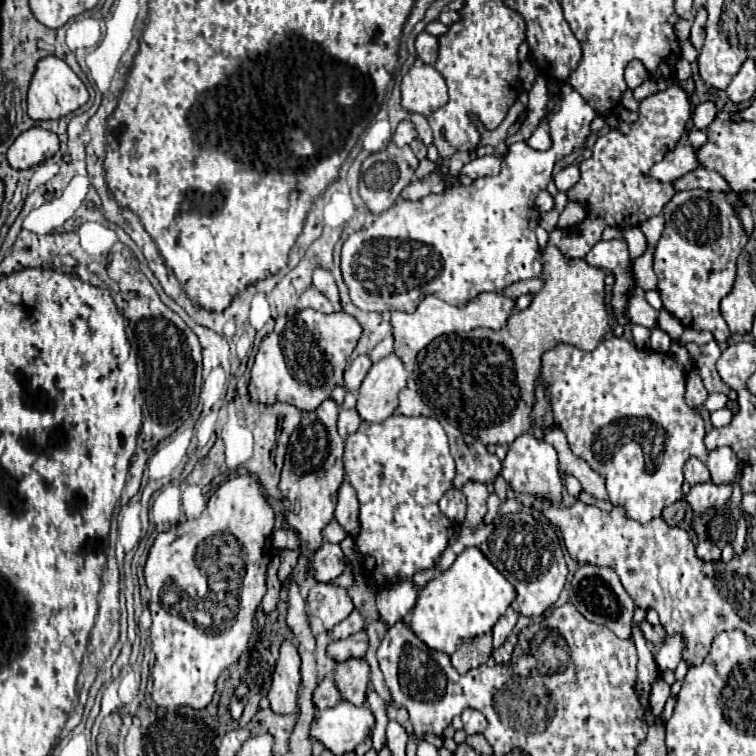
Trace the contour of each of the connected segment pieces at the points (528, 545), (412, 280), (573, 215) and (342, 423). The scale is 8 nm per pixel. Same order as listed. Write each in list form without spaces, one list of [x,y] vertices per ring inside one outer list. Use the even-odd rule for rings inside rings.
[[[514,512],[498,516],[490,524],[480,524],[476,528],[470,528],[468,524],[460,524],[458,538],[452,546],[448,546],[446,554],[438,560],[438,570],[446,570],[452,566],[452,560],[468,546],[476,546],[490,562],[492,566],[514,586],[516,600],[520,614],[530,618],[540,618],[546,608],[550,608],[556,600],[560,590],[566,584],[566,562],[560,548],[560,538],[556,534],[556,528],[540,518],[536,520],[528,512]]]
[[[576,90],[566,92],[548,122],[552,136],[552,146],[548,150],[538,152],[526,142],[516,142],[502,158],[500,172],[496,176],[478,178],[470,186],[450,186],[442,194],[428,194],[418,202],[396,202],[392,208],[382,212],[372,226],[350,234],[342,246],[342,276],[350,290],[352,302],[360,310],[410,312],[424,296],[432,294],[454,306],[464,306],[480,292],[502,292],[514,282],[540,276],[542,260],[534,234],[540,212],[536,210],[534,200],[550,182],[556,160],[584,146],[594,116],[596,112]]]
[[[568,202],[566,204],[566,208],[564,208],[564,212],[560,214],[560,226],[562,228],[566,228],[566,226],[574,226],[574,224],[578,224],[580,220],[584,220],[584,216],[586,216],[586,210],[584,210],[584,206],[580,204],[580,202]]]
[[[342,410],[340,416],[338,416],[338,434],[342,438],[346,438],[348,434],[356,432],[358,426],[360,426],[360,418],[358,418],[358,412],[356,410]]]

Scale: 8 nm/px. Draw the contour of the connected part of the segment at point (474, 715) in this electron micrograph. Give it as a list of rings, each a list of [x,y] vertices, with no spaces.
[[[470,708],[462,712],[462,722],[464,722],[466,734],[478,734],[478,732],[484,732],[486,726],[488,726],[484,714],[478,712],[478,710],[470,710]]]

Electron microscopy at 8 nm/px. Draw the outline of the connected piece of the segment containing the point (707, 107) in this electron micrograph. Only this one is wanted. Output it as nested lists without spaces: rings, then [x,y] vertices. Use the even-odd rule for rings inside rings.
[[[704,102],[704,104],[696,106],[694,116],[692,116],[694,126],[696,126],[696,128],[700,128],[700,130],[708,128],[708,126],[710,126],[710,122],[716,118],[716,112],[718,112],[718,110],[716,110],[716,104],[714,104],[714,102]]]

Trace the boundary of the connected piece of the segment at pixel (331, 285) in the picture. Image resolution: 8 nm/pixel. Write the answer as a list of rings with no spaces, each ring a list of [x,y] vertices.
[[[316,268],[312,274],[312,284],[334,304],[336,310],[340,310],[340,298],[338,298],[338,288],[334,282],[334,276],[330,274],[330,270],[324,268]]]

